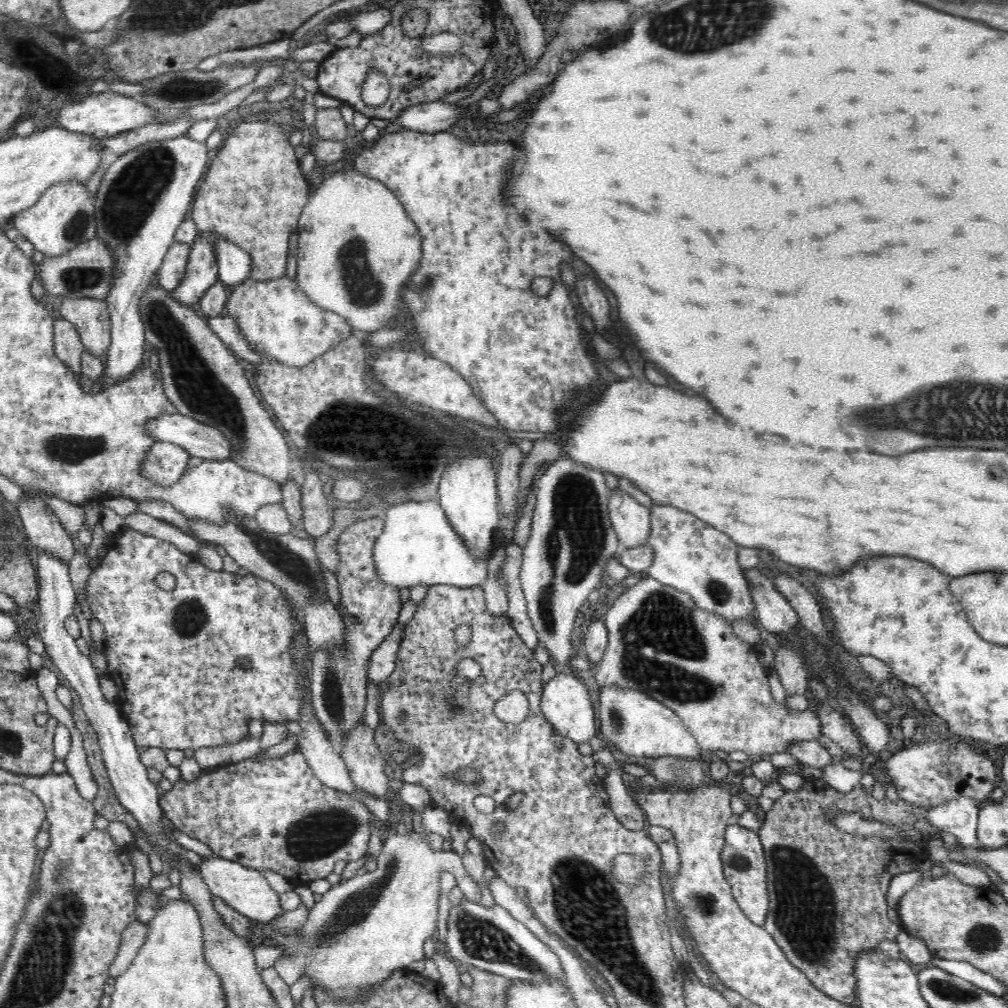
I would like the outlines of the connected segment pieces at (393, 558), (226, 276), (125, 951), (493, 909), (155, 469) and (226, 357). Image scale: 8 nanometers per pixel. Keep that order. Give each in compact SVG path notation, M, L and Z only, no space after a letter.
M423 500L404 501L392 506L386 506L385 510L385 522L383 526L382 534L378 538L378 542L375 543L375 564L378 566L378 575L387 584L394 585L398 590L409 589L416 587L417 585L436 585L444 584L459 588L471 588L478 587L478 584L482 580L486 581L486 570L488 570L488 560L476 560L470 552L470 546L463 540L463 537L459 535L459 531L448 520L447 513L444 512L442 505L437 500Z
M223 238L215 243L215 250L220 281L226 285L235 285L250 278L250 268L254 267L250 253Z
M137 921L130 924L130 926L122 932L116 958L112 961L109 968L109 973L112 978L118 978L120 974L126 972L129 964L132 964L133 958L145 943L145 937L148 933L148 924Z
M463 898L460 905L452 906L449 912L446 942L449 955L460 966L464 964L478 971L536 983L537 986L540 982L552 982L553 986L567 990L562 961L558 955L524 924L512 918L510 912L502 906L480 906L471 899Z
M158 442L148 457L144 472L152 476L152 480L160 480L160 484L172 484L172 480L180 480L181 474L188 464L188 454L176 444Z
M150 286L141 294L138 302L138 312L144 324L145 341L150 349L155 349L160 360L160 371L163 373L164 393L168 400L179 409L179 414L189 416L198 422L210 425L222 432L231 442L232 458L236 464L252 473L271 477L282 485L290 478L302 487L305 481L301 461L290 454L287 443L274 424L274 418L262 406L250 382L246 380L239 359L227 345L208 326L206 320L198 316L188 306L175 300L165 288Z

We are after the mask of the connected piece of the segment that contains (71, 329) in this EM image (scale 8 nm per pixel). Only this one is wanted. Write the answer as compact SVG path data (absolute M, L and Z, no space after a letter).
M54 320L53 350L64 365L72 370L77 382L81 376L81 356L85 352L74 324L68 320Z

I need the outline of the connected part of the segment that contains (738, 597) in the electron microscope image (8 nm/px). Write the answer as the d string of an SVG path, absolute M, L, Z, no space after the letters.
M653 503L649 508L649 533L645 545L653 550L647 577L687 592L700 608L719 613L728 622L748 619L753 623L755 606L738 562L740 546L726 533L676 505Z

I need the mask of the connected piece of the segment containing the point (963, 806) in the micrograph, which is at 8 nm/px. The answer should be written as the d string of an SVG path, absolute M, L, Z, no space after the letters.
M958 795L954 800L930 809L929 819L939 832L946 831L956 836L958 844L980 851L990 850L978 841L978 816L982 803L971 797Z

